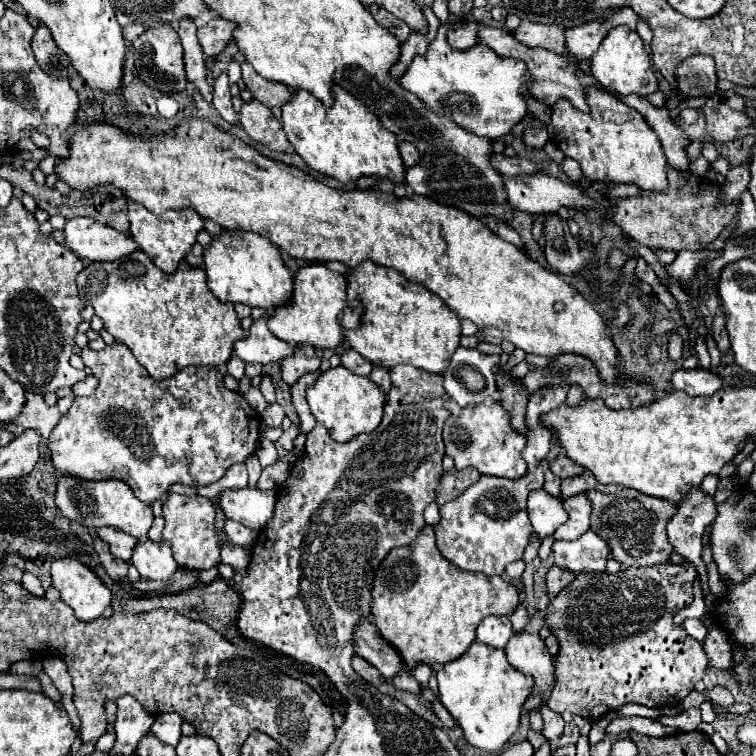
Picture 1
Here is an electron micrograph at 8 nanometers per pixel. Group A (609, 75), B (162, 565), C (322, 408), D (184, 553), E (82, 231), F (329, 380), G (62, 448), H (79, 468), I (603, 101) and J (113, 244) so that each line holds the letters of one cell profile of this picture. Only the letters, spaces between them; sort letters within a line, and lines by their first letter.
A
B
C F
D
E J
G H
I

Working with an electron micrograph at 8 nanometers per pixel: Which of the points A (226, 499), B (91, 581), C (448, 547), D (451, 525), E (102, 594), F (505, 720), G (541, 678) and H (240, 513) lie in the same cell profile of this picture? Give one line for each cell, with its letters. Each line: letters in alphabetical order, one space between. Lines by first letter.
A H
B E
C D
F
G

